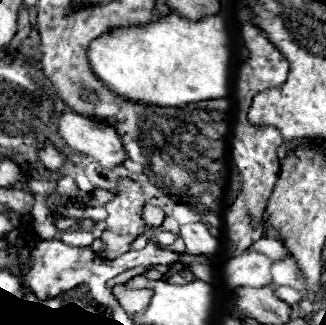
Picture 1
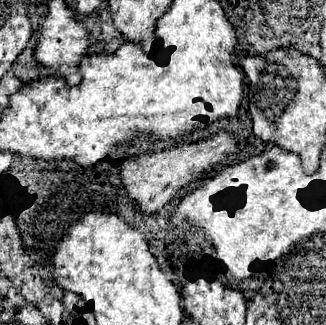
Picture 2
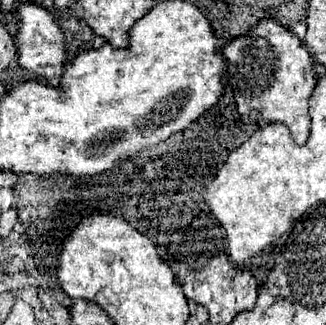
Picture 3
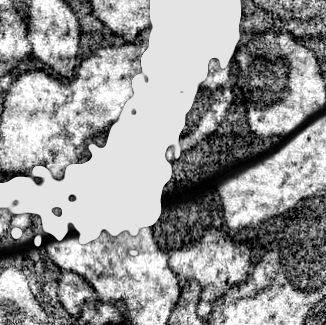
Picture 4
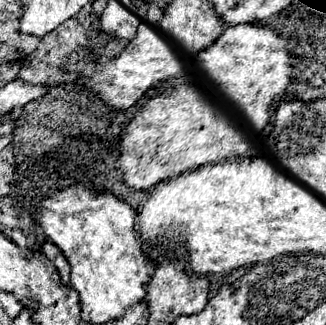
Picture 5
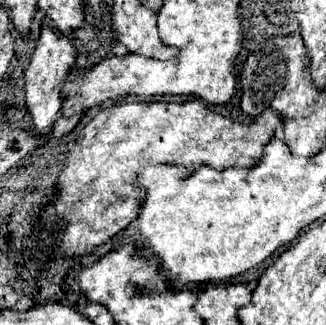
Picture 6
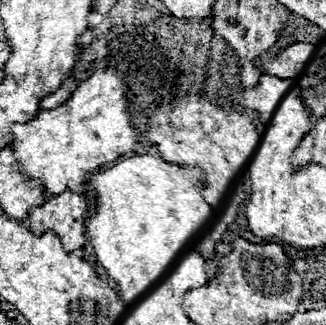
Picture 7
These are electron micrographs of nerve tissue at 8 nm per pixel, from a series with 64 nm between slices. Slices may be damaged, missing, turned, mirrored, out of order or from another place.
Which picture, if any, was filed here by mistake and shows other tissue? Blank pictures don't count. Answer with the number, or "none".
1

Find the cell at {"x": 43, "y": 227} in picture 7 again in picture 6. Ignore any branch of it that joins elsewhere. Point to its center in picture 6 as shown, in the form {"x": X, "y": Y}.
{"x": 219, "y": 308}

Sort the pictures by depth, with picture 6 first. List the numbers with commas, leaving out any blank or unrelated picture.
6, 7, 5, 2, 3, 4

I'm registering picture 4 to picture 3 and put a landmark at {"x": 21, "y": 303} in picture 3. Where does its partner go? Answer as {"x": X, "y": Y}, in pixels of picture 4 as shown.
{"x": 13, "y": 265}

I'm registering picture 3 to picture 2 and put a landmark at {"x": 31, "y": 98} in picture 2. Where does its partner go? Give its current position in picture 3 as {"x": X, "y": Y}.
{"x": 25, "y": 105}

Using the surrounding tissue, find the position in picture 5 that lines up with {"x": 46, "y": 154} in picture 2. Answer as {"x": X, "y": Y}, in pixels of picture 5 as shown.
{"x": 81, "y": 99}

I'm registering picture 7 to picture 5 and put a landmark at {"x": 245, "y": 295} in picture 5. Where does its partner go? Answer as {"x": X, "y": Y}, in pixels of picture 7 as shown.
{"x": 83, "y": 284}

